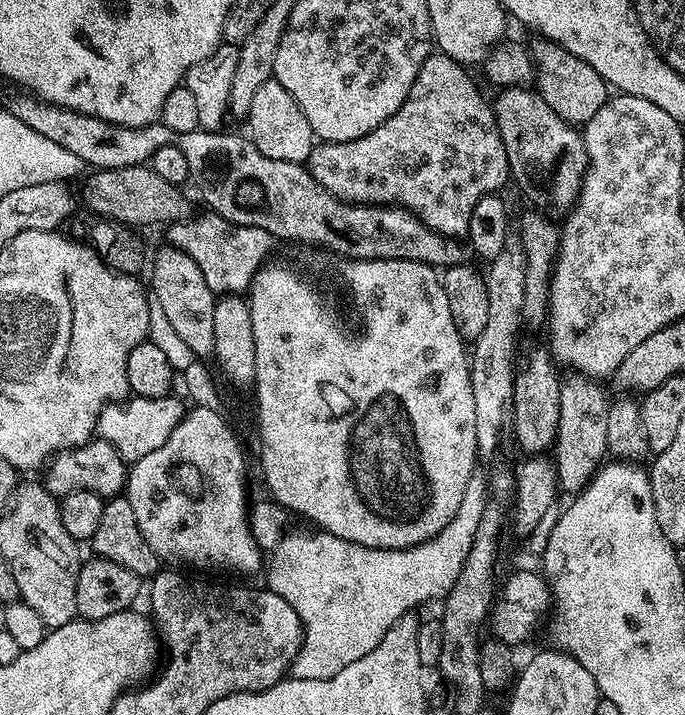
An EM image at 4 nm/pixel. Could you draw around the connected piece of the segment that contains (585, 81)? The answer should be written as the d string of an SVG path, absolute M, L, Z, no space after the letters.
M536 38L530 44L532 61L536 64L536 75L534 77L535 91L540 93L541 98L562 118L566 123L573 126L583 126L598 114L605 102L610 98L610 85L604 81L602 74L594 70L582 58L570 54L562 46L558 46L552 40Z

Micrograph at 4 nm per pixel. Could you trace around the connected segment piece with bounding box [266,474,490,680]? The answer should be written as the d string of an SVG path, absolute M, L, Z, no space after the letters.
M473 474L470 482L466 482L466 494L462 494L462 506L458 506L458 514L454 514L454 518L450 518L450 522L437 536L422 542L418 546L410 546L409 548L371 548L354 542L346 542L346 538L338 538L334 534L323 530L308 530L312 532L289 531L285 534L277 548L271 549L272 562L269 566L267 563L266 566L266 572L268 568L266 587L269 592L286 598L286 602L290 602L290 606L294 608L294 614L298 614L298 618L304 623L304 640L300 644L298 654L292 660L291 679L325 680L326 678L334 678L334 674L338 674L338 670L346 670L346 666L350 666L350 662L358 662L358 658L370 654L370 650L374 650L374 646L378 646L378 642L382 642L386 630L390 630L390 626L394 626L394 622L398 622L398 618L409 615L413 610L416 610L419 604L424 604L427 600L437 599L436 601L439 601L447 596L454 586L454 582L458 582L458 574L462 574L462 566L466 566L466 554L470 554L470 546L474 543L474 534L478 531L478 518L482 518L482 510L487 508L490 503L489 488L489 481L485 477L483 480L480 474Z

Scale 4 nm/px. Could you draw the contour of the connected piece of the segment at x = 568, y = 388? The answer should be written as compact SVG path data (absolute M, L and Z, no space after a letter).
M572 374L569 377L569 380L565 379L560 386L554 463L559 491L575 494L592 481L598 462L608 456L606 418L610 396L604 393L604 388L600 385L603 383L599 379L583 374Z

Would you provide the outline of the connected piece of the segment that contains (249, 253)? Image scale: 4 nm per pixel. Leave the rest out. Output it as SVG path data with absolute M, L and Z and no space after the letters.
M211 210L205 213L205 216L193 215L189 219L167 225L167 243L194 258L198 270L202 270L202 278L206 278L206 286L210 286L212 292L247 293L252 287L256 269L271 257L268 255L272 252L274 238L266 230L258 230L258 226L237 226Z

